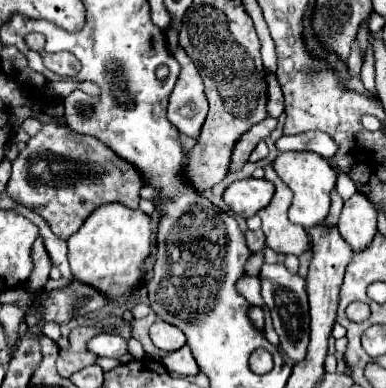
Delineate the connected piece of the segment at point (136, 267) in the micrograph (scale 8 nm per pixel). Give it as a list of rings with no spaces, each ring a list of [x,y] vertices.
[[[117,204],[99,206],[85,220],[85,224],[67,240],[67,246],[69,246],[69,266],[71,266],[73,278],[99,290],[111,304],[127,306],[131,304],[131,292],[145,288],[143,284],[145,260],[151,256],[151,218],[141,210],[129,210]]]

